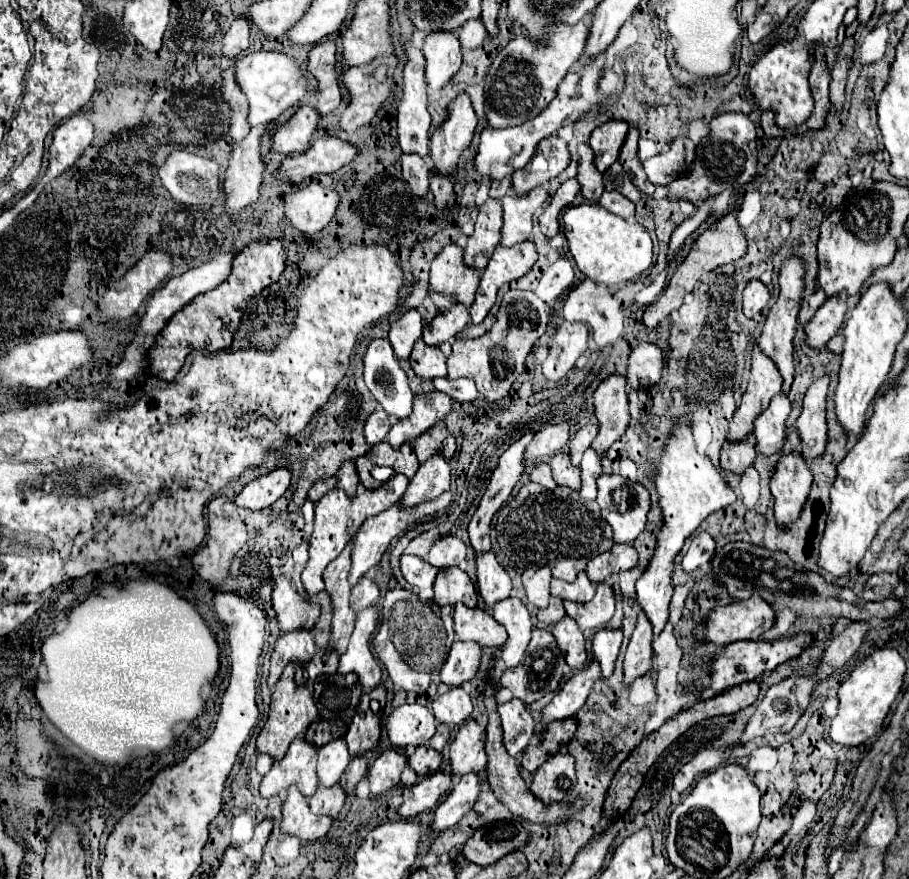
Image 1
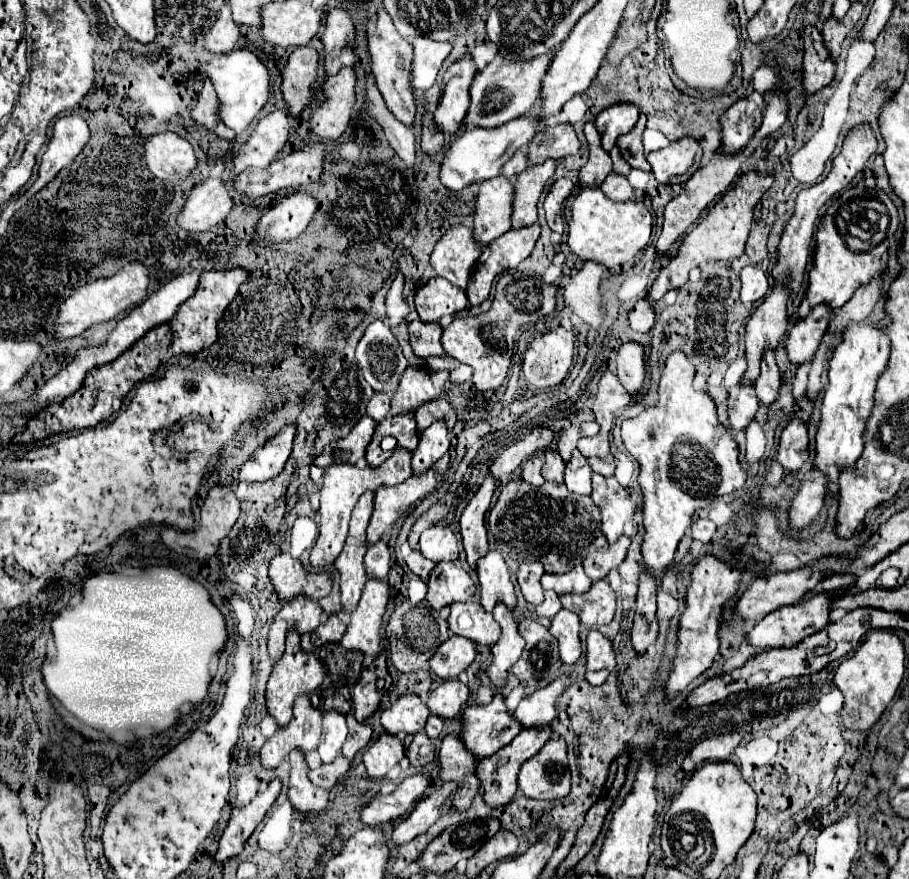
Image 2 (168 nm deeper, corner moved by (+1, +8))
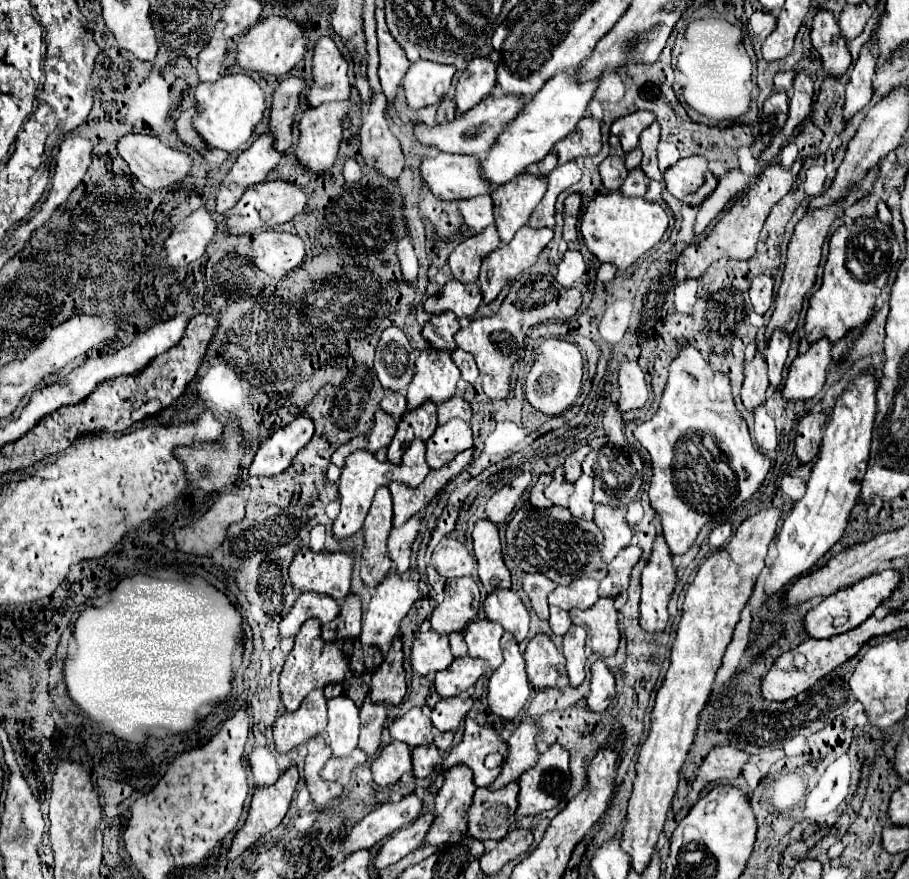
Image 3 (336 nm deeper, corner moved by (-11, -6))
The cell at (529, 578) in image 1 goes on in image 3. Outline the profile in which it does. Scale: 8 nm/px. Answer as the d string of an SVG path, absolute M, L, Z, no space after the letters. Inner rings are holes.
M527 574L523 578L523 590L525 594L529 596L531 600L531 606L533 610L537 612L537 616L541 620L547 620L549 616L549 604L547 604L547 596L549 592L555 588L557 584L553 580L549 580L547 576L543 574Z

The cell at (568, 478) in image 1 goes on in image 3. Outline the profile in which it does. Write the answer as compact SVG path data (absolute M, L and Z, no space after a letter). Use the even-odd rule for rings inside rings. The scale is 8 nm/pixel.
M557 468L553 472L553 482L545 488L545 496L553 502L553 504L559 504L559 506L567 506L567 500L573 492L573 484L565 480L565 472L563 468Z

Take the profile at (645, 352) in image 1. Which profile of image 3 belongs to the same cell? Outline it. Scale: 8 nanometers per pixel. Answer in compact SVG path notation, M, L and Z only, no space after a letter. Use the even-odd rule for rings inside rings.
M637 362L621 364L619 390L621 390L621 398L619 398L621 412L645 406L645 402L649 398L649 388L645 382L645 372L641 370L641 366Z

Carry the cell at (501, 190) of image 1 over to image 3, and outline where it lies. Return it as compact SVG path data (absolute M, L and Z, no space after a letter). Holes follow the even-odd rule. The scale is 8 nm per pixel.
M553 150L543 160L535 162L535 164L529 164L525 172L533 174L533 176L547 176L555 166L557 166L557 156L555 156L555 150Z

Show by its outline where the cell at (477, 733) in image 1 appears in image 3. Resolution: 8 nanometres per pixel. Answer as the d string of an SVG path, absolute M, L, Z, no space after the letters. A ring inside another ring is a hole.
M465 764L449 768L445 782L435 796L435 822L427 834L427 844L445 844L455 834L467 832L467 812L475 794L473 772Z

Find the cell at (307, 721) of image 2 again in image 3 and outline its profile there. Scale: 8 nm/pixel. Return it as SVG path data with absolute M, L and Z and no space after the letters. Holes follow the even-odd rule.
M313 690L299 710L285 712L277 718L273 728L275 750L289 754L293 748L309 742L315 736L323 736L327 726L327 700L323 690Z

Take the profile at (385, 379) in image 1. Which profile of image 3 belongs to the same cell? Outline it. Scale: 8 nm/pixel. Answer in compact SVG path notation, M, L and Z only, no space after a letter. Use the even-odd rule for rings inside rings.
M391 326L383 330L375 350L375 372L385 390L403 392L415 372L415 360L419 352L409 346L403 330Z

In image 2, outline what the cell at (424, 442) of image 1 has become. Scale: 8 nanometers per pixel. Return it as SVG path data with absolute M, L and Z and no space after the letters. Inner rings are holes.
M439 396L431 402L425 402L423 406L419 406L415 410L415 420L417 420L417 432L425 430L427 426L431 426L431 422L435 422L437 418L443 418L447 422L447 426L455 426L455 410L451 408L451 404L447 402L445 396Z

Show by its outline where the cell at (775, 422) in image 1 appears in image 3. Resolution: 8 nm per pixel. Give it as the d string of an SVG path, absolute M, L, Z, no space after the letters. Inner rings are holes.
M773 332L767 344L767 352L765 352L765 360L769 366L769 382L773 388L777 388L783 380L783 366L787 360L787 350L789 350L789 336L783 332Z

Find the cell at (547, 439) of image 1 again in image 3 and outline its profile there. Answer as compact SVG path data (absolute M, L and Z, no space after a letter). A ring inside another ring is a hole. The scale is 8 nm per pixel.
M523 472L521 476L517 476L511 484L501 486L487 502L485 508L485 516L495 522L501 524L509 518L509 514L513 512L517 500L521 498L521 494L525 492L525 488L531 484L531 472Z

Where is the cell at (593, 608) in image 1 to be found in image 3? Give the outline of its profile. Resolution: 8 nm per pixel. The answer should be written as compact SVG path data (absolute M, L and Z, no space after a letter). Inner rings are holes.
M601 598L589 610L571 610L573 624L587 630L593 652L601 656L613 656L619 646L619 612L613 606L615 598Z

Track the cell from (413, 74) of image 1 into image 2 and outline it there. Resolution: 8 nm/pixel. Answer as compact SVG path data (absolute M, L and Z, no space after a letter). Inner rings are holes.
M379 8L377 10L377 28L369 36L369 54L371 54L371 72L375 76L377 88L383 94L387 108L393 112L395 118L399 118L405 126L413 126L415 120L415 98L409 86L409 70L411 70L411 44L401 38L401 34L395 30L391 16Z

